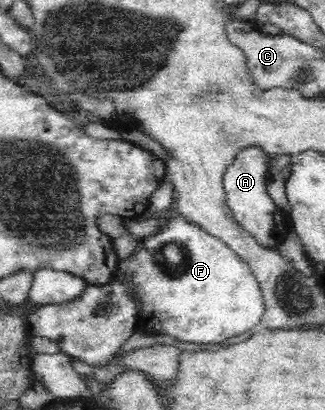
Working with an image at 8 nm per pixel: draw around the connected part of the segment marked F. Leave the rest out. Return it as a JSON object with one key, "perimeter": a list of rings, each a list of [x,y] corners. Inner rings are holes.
{"perimeter":[[[176,210],[171,211],[163,219],[161,228],[155,234],[151,234],[144,242],[143,248],[140,251],[133,252],[130,256],[125,259],[120,260],[118,263],[118,270],[116,275],[120,277],[121,281],[124,283],[129,283],[133,287],[133,295],[135,295],[136,302],[138,303],[138,320],[136,325],[136,331],[138,333],[145,333],[148,335],[169,335],[169,337],[174,337],[179,341],[187,341],[187,343],[223,343],[229,337],[237,337],[237,335],[243,335],[247,331],[256,331],[253,329],[255,325],[259,325],[261,321],[261,316],[265,311],[264,299],[262,296],[262,291],[260,290],[260,284],[254,276],[253,270],[243,261],[230,247],[227,247],[226,243],[223,243],[220,239],[209,235],[206,231],[203,231],[197,224],[191,223],[184,219],[181,214],[177,213]],[[167,243],[175,243],[181,250],[181,255],[179,259],[167,259],[163,254],[163,247]]]}

